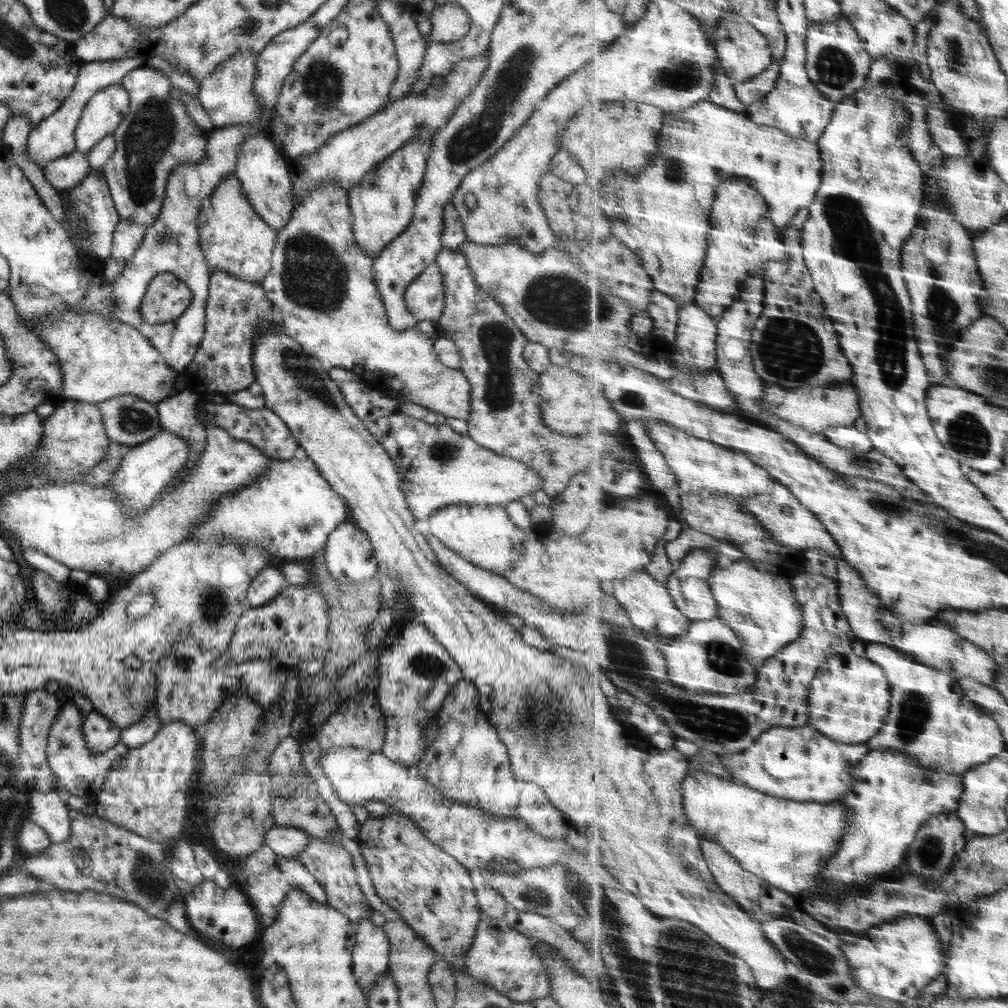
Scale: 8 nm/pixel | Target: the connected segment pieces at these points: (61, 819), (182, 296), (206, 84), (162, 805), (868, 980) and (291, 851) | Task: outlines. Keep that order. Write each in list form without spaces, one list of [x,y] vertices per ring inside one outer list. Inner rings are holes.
[[[31,788],[27,801],[27,819],[43,829],[51,843],[65,842],[70,833],[72,812],[58,794],[53,790],[37,792]]]
[[[162,272],[151,277],[139,303],[139,312],[149,325],[170,322],[184,311],[190,299],[186,284],[169,272]]]
[[[247,51],[229,57],[225,62],[217,65],[217,70],[209,78],[205,78],[201,86],[198,86],[197,99],[214,127],[233,124],[243,126],[254,122],[260,116],[260,104],[252,88],[256,69],[255,61],[256,54]]]
[[[181,721],[162,724],[149,742],[129,748],[122,760],[112,764],[92,802],[94,814],[151,842],[173,846],[183,838],[185,789],[189,776],[198,768],[199,743],[197,730],[189,725]]]
[[[908,915],[873,928],[873,936],[859,936],[857,944],[841,945],[854,981],[872,995],[908,1002],[943,972],[943,946],[926,916]]]
[[[273,825],[265,831],[263,842],[275,856],[295,857],[305,848],[309,834],[293,827]]]

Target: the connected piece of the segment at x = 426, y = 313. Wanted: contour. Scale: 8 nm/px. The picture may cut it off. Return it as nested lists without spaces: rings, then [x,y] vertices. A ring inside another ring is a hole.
[[[435,262],[428,264],[404,290],[404,303],[416,321],[436,321],[443,312],[444,285]]]

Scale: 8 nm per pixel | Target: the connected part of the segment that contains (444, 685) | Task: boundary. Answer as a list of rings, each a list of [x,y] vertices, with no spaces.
[[[421,624],[418,625],[396,625],[393,632],[398,636],[379,648],[378,654],[378,679],[376,683],[376,696],[378,705],[384,716],[385,732],[384,741],[380,753],[385,758],[404,767],[411,767],[425,756],[424,736],[422,730],[427,721],[435,717],[441,708],[441,703],[449,690],[461,680],[461,671],[447,654],[447,651],[427,632]]]

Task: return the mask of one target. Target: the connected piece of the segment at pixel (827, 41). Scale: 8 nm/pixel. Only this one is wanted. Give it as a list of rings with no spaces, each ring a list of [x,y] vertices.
[[[844,16],[835,22],[811,22],[807,33],[806,69],[815,87],[835,103],[850,97],[867,85],[874,64],[866,43],[855,30],[854,23]]]

